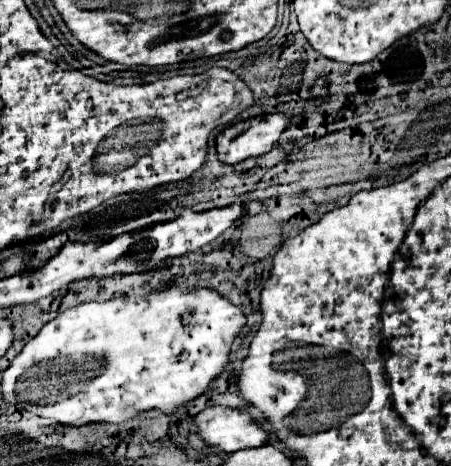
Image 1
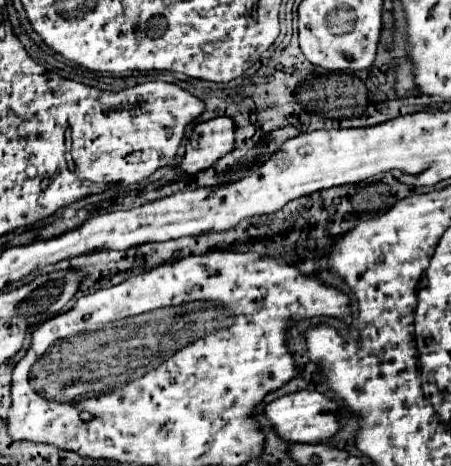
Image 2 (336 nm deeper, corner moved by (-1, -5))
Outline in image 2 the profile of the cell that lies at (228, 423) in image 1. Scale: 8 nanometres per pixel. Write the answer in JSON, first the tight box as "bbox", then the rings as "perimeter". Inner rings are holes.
{"bbox":[265,391,339,443],"perimeter":[[[297,391],[269,403],[265,407],[265,417],[269,417],[275,431],[291,443],[319,443],[319,441],[329,441],[333,435],[339,433],[337,411],[339,411],[339,405],[329,397],[325,397],[323,393]]]}

